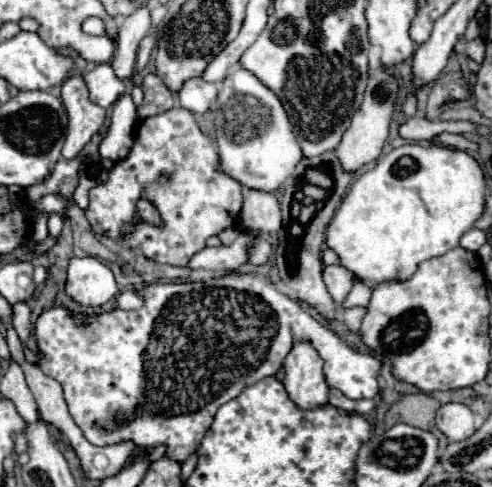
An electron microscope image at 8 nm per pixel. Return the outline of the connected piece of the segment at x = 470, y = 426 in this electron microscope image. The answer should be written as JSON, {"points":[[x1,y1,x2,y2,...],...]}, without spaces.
{"points":[[446,403,436,411,436,427,450,441,464,441,474,431,474,413,464,403]]}

